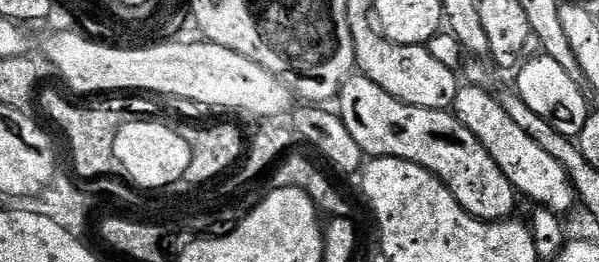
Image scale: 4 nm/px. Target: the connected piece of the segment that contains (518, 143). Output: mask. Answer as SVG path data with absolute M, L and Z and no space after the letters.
M462 86L455 97L452 110L457 119L463 121L463 125L467 125L467 129L471 129L471 133L475 133L475 137L479 137L479 141L485 146L487 153L491 153L495 165L499 165L499 169L503 169L507 181L511 181L514 191L520 193L524 198L526 195L527 198L534 199L532 201L534 204L547 207L550 211L564 213L564 211L572 209L573 199L575 203L575 188L569 182L569 175L563 169L563 165L559 165L559 161L555 161L555 157L551 157L551 153L547 153L536 141L531 141L531 137L527 137L527 133L523 133L523 129L519 129L519 125L515 125L515 121L511 121L511 117L507 117L507 113L503 113L496 94L490 93L483 87Z

